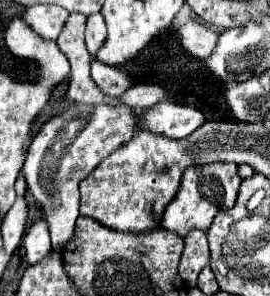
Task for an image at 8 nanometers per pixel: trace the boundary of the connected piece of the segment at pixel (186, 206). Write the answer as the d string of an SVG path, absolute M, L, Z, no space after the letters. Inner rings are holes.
M215 162L215 164L205 164L205 166L189 166L189 170L185 170L181 178L181 190L177 192L173 202L169 202L169 206L165 208L161 226L179 236L187 236L191 228L207 230L211 226L213 216L219 210L231 208L235 204L239 184L241 184L241 178L237 174L237 164Z

